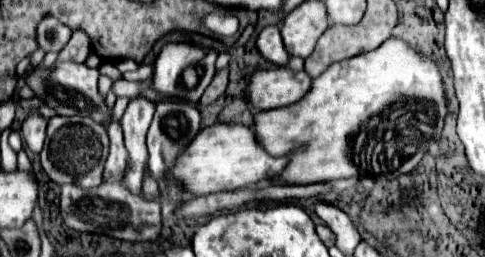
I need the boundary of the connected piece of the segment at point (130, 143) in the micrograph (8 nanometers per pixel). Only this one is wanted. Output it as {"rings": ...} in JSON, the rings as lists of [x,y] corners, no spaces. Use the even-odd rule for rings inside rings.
{"rings":[[[134,98],[130,100],[120,120],[120,126],[124,130],[126,150],[128,150],[128,170],[124,176],[124,184],[136,196],[142,194],[142,178],[148,162],[146,132],[148,132],[152,114],[154,114],[154,104],[150,100]]]}

